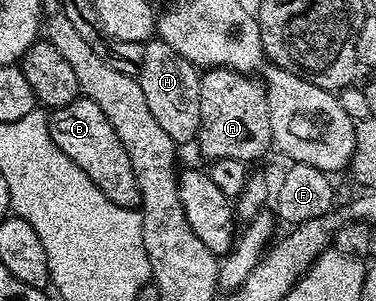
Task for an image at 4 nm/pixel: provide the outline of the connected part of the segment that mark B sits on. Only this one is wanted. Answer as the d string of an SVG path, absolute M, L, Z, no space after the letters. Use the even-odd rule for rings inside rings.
M79 98L67 106L52 109L48 118L49 133L55 146L59 146L59 150L63 150L63 154L67 154L67 158L71 158L71 162L75 162L75 166L79 166L79 170L83 170L83 174L87 174L87 178L115 202L115 206L137 208L140 205L139 182L135 182L131 158L127 158L119 134L115 134L111 122L107 122L107 114L103 114L95 102Z

